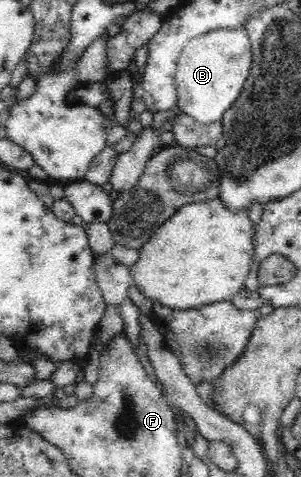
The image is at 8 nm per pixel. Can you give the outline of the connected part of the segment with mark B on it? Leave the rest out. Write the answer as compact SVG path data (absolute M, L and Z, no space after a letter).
M220 29L193 38L182 49L176 72L177 106L202 124L222 121L222 116L244 88L252 67L252 45L247 30Z

